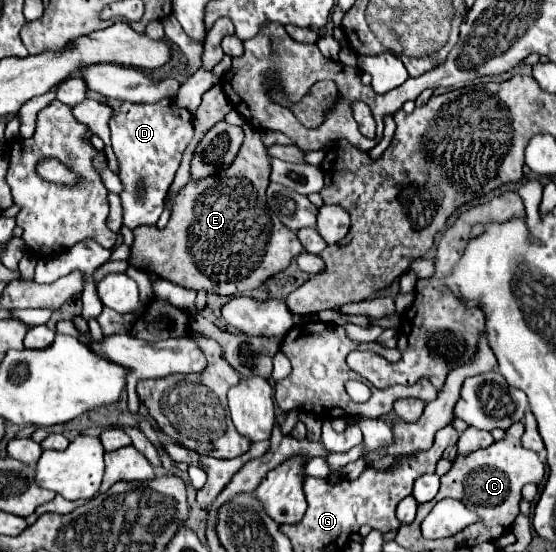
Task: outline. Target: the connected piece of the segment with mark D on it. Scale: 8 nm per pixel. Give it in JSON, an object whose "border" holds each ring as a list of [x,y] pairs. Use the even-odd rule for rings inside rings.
{"border":[[[87,90],[87,98],[103,102],[113,110],[109,118],[109,128],[111,128],[111,146],[119,162],[119,180],[125,190],[121,194],[123,226],[133,230],[139,224],[157,224],[163,212],[163,198],[175,178],[183,150],[193,138],[191,112],[179,108],[175,98],[163,98],[155,104],[137,104],[137,102],[105,98],[103,94],[89,92],[89,90]],[[137,186],[141,186],[143,190],[141,200],[133,196]]]}

